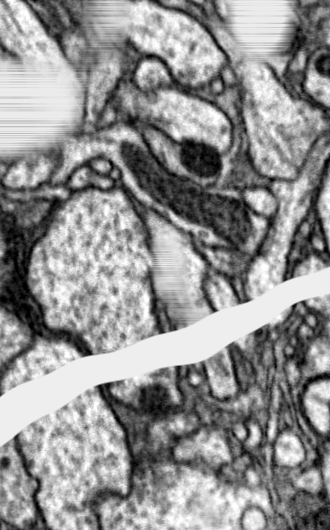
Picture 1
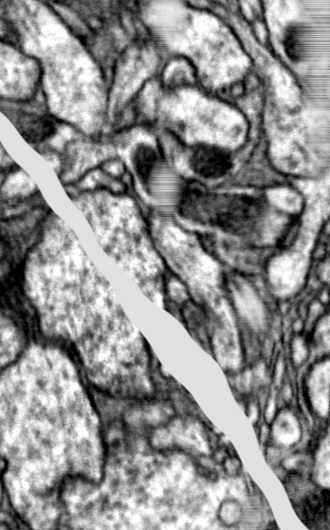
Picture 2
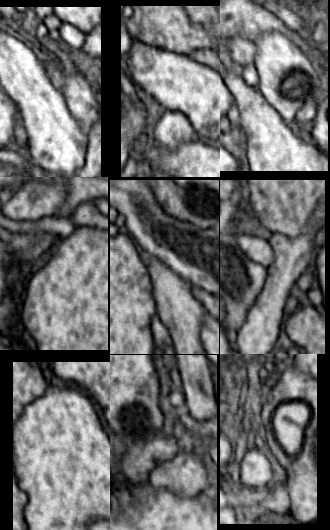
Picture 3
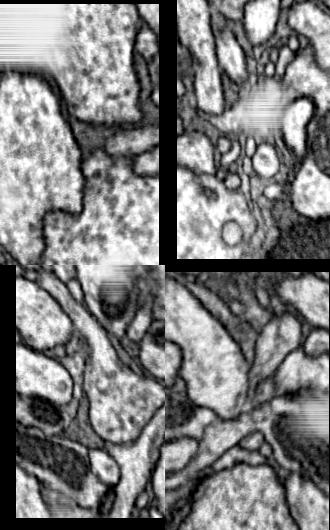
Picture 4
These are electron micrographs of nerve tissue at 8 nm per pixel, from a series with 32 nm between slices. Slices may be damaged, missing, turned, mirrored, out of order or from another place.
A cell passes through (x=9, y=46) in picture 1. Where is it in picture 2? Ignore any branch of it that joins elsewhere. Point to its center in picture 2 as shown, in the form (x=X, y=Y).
(x=78, y=94)

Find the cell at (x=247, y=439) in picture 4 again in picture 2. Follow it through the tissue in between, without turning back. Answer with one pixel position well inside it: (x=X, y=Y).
(x=115, y=168)

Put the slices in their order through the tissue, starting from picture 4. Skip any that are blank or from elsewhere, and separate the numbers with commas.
4, 2, 1, 3

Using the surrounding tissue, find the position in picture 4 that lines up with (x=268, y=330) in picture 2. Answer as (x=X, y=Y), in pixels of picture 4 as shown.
(x=244, y=74)

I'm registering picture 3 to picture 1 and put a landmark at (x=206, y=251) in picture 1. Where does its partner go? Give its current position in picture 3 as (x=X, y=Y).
(x=205, y=297)

